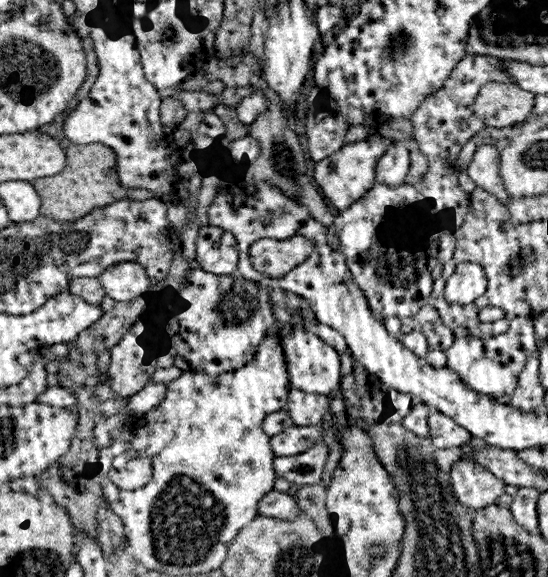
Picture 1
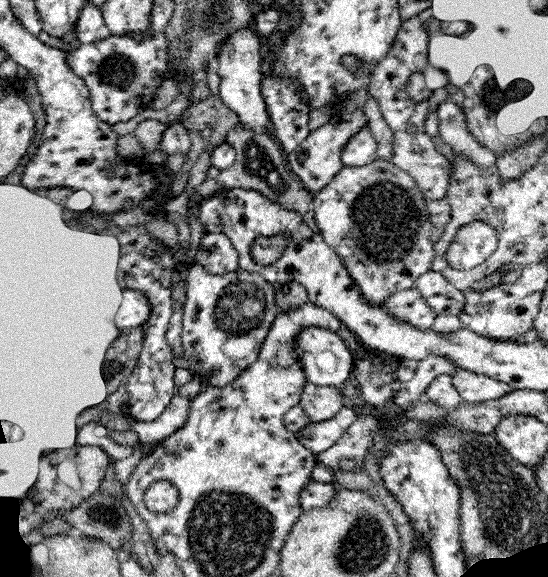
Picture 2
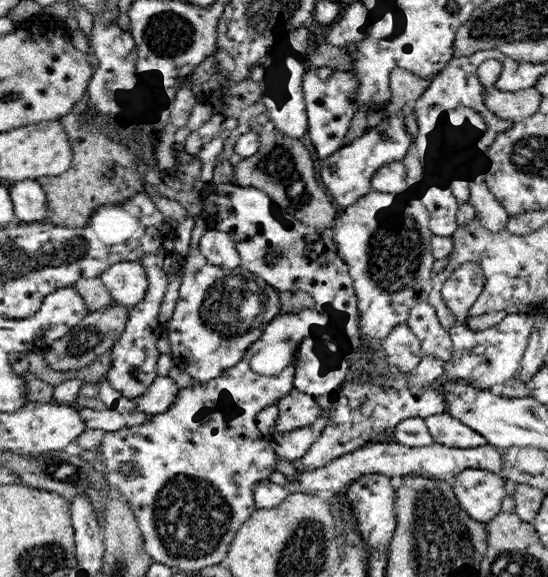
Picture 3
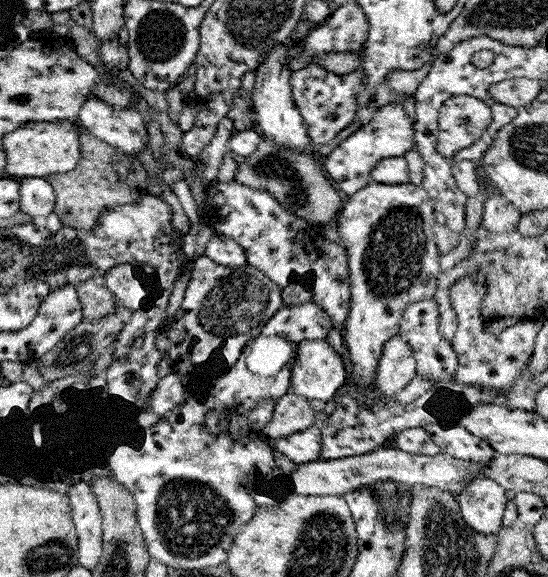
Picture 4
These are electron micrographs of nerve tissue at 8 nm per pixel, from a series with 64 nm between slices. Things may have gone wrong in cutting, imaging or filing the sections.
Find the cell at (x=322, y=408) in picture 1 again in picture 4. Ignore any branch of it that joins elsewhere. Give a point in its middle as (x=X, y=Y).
(x=293, y=413)

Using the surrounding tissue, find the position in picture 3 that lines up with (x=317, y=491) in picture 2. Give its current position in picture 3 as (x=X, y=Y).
(x=273, y=495)

